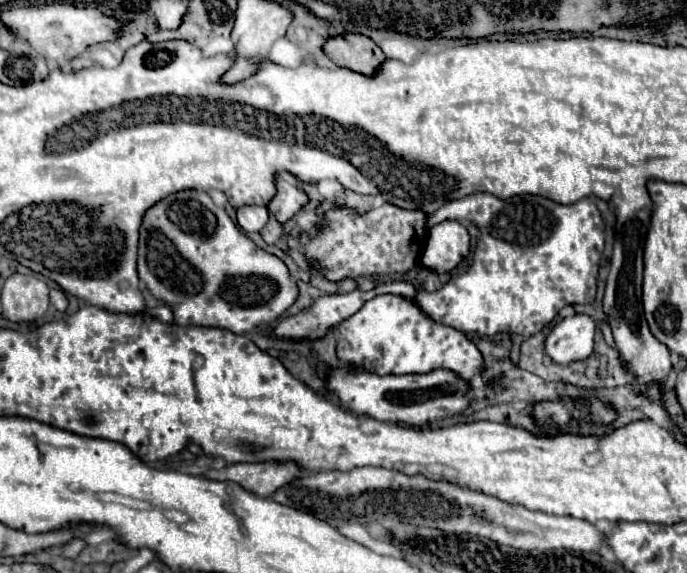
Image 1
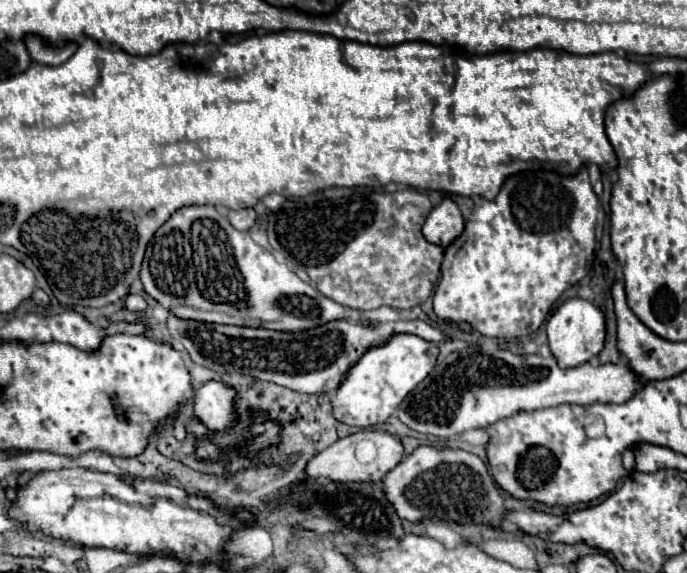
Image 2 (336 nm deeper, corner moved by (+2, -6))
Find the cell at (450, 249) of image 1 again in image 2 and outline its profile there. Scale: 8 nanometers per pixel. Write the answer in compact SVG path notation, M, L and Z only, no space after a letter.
M445 198L439 206L435 206L423 224L425 240L443 248L447 248L455 238L459 238L461 232L463 232L463 216L457 204L449 198Z

